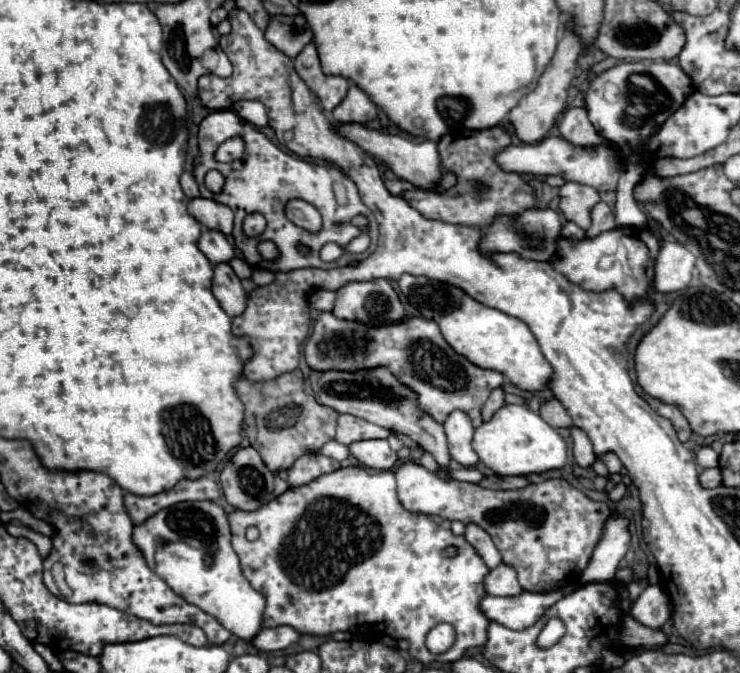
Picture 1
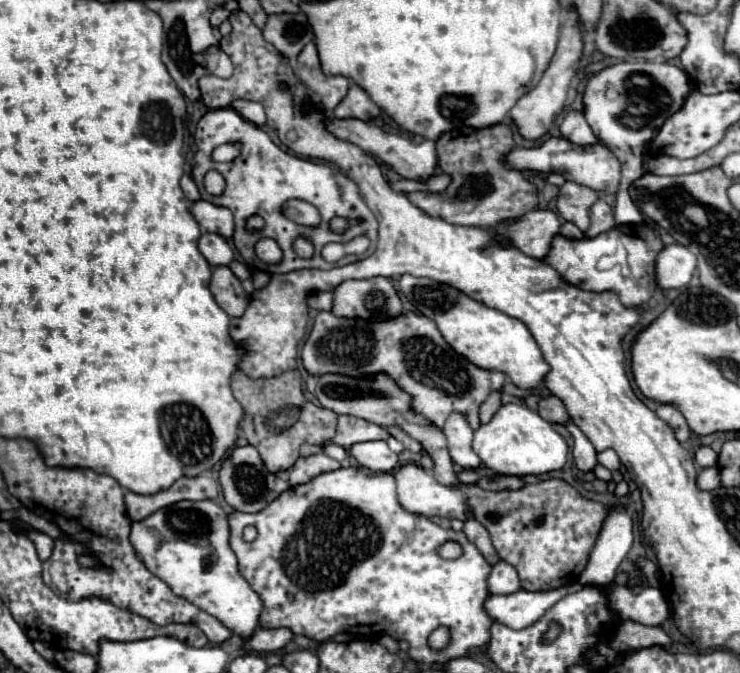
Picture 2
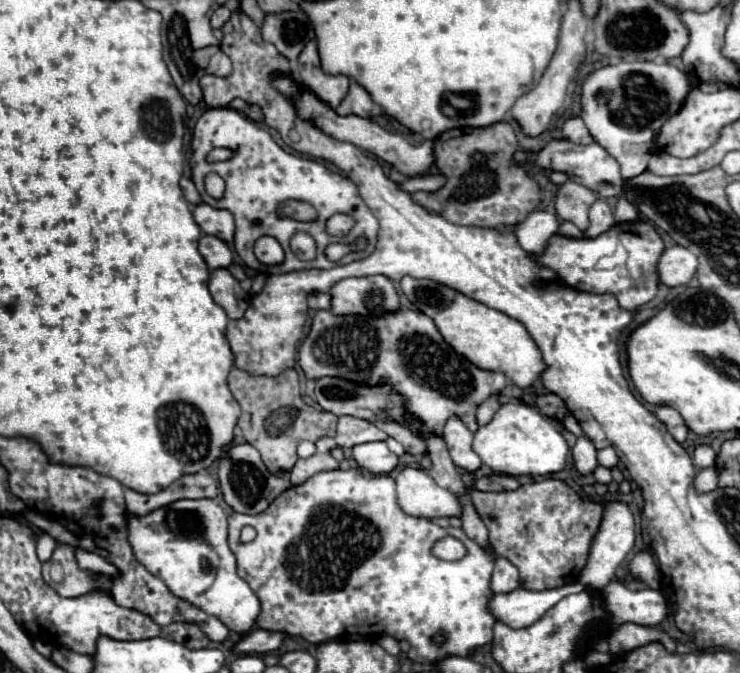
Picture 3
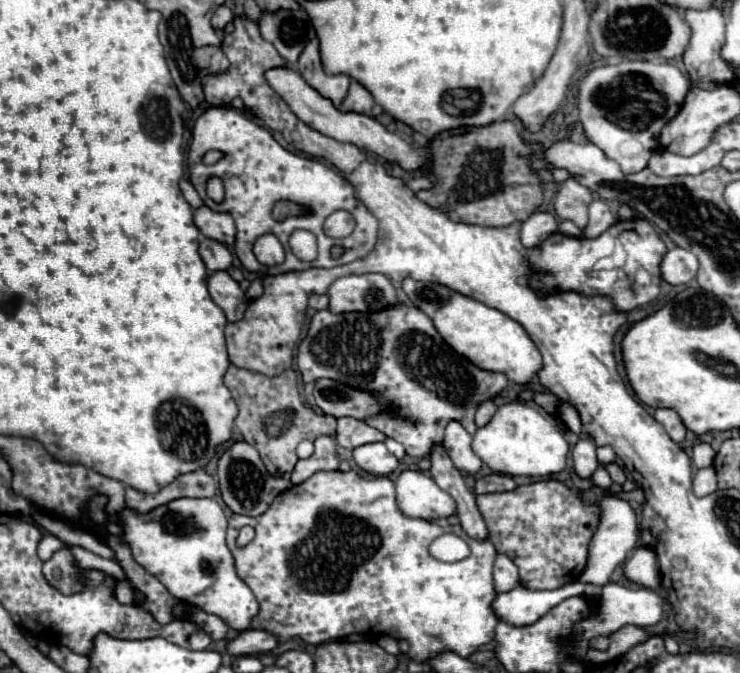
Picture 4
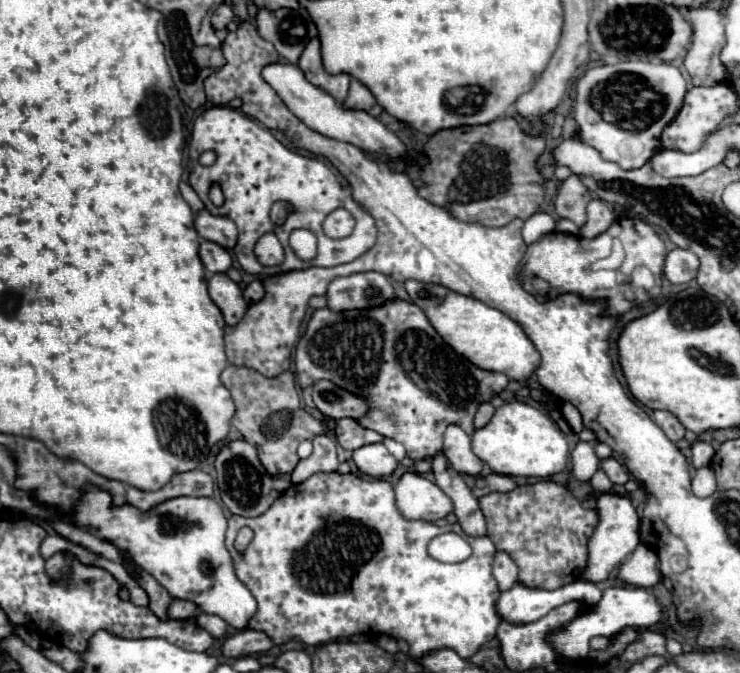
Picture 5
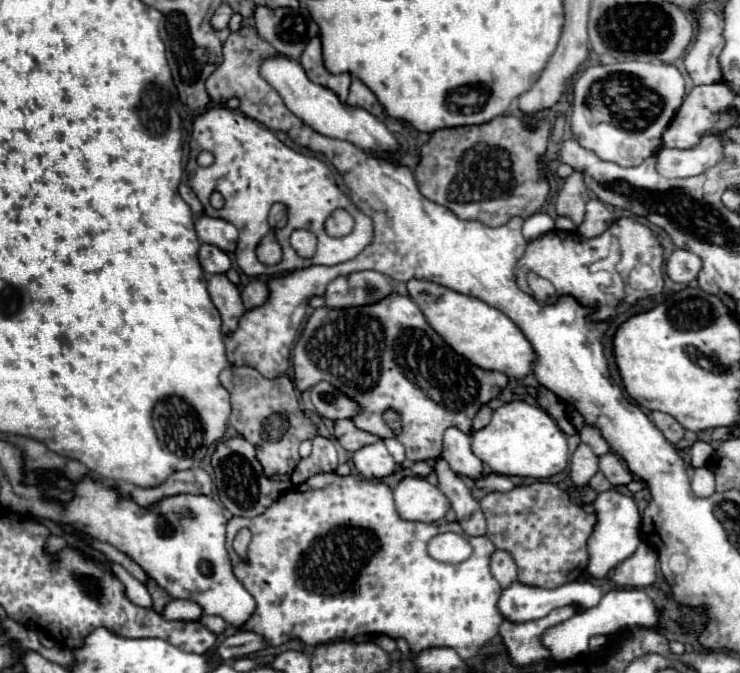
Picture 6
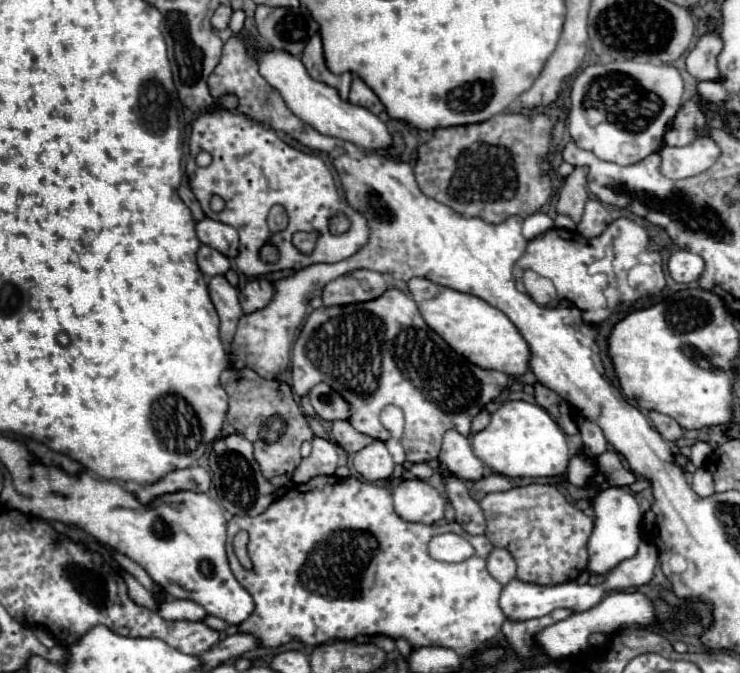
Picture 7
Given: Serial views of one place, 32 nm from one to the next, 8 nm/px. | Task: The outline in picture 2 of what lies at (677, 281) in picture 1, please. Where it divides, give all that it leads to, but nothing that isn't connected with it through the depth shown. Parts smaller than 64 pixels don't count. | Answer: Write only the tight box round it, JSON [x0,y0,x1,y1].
[656,244,696,290]

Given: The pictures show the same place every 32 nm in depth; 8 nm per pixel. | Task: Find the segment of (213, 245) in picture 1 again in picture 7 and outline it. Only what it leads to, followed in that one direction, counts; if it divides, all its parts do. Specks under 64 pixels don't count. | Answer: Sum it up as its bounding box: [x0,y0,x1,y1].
[198,244,230,276]

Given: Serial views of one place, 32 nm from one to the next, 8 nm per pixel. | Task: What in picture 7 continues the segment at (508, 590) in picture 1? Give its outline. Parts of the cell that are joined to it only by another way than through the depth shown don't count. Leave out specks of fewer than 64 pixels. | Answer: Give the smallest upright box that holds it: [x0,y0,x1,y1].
[488,548,516,586]

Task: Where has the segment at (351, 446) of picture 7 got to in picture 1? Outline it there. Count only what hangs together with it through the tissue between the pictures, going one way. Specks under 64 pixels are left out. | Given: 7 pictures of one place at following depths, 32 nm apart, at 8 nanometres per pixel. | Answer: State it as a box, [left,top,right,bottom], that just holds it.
[336,414,392,444]

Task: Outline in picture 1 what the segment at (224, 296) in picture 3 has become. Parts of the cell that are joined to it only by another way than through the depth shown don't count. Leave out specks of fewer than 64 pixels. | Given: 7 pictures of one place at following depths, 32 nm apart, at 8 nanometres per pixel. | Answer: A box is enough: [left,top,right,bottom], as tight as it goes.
[212,262,246,316]

